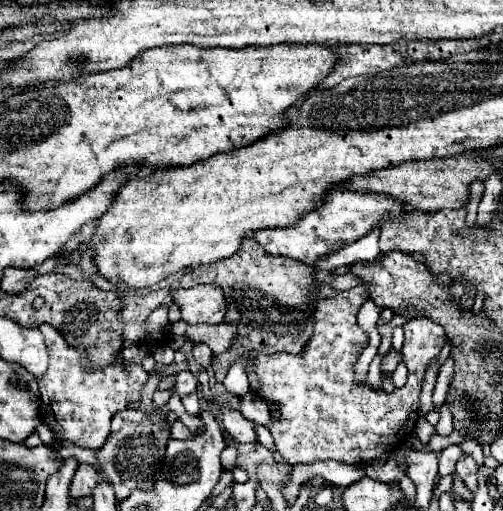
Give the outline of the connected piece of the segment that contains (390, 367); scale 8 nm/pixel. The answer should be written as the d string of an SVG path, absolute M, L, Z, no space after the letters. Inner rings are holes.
M391 348L391 350L383 356L383 364L381 364L381 374L383 374L383 378L391 378L399 362L401 362L401 354L399 354L395 348Z

